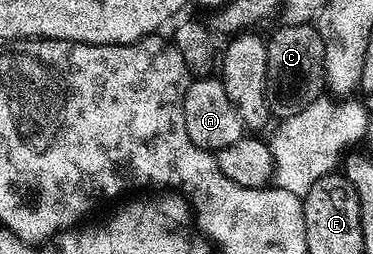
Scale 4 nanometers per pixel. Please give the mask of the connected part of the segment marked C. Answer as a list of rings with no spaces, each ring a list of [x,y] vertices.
[[[293,21],[287,24],[287,27],[276,28],[266,39],[266,103],[270,107],[271,116],[278,121],[307,109],[308,105],[324,95],[327,86],[324,41],[317,26]]]

